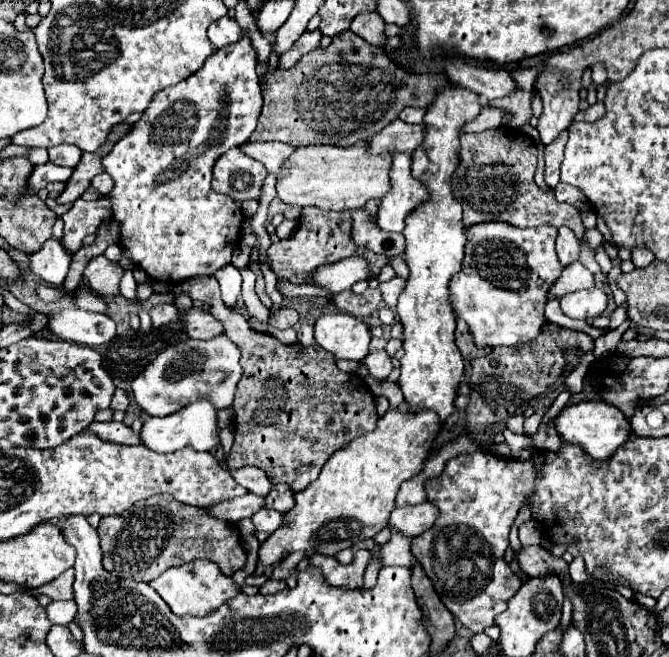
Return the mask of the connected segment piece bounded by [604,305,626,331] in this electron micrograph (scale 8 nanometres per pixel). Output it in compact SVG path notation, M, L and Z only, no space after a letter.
M622 305L622 307L616 307L616 311L610 315L610 323L608 323L608 327L606 327L604 331L612 331L612 329L620 327L624 319L626 319L626 305Z

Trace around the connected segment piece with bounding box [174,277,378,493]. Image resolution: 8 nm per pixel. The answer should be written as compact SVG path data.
M194 277L184 283L174 285L174 293L188 291L192 299L204 301L210 305L210 315L214 315L222 325L226 335L238 345L242 351L242 367L244 375L238 383L236 397L232 403L234 409L234 445L230 451L230 459L226 461L230 469L240 469L246 465L258 467L266 471L272 485L286 483L294 493L302 491L310 481L314 481L322 469L322 465L328 461L328 457L338 451L340 447L348 445L352 439L370 433L376 429L378 413L376 403L370 387L366 385L364 377L358 373L344 373L336 367L334 355L324 351L320 345L284 345L276 337L252 331L248 327L248 321L244 315L230 311L222 299L216 277Z

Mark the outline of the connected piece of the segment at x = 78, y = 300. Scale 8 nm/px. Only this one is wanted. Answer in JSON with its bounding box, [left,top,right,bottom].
[72,277,108,313]

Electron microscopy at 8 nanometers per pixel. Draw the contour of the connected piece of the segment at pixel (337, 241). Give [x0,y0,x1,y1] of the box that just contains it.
[266,207,388,285]

